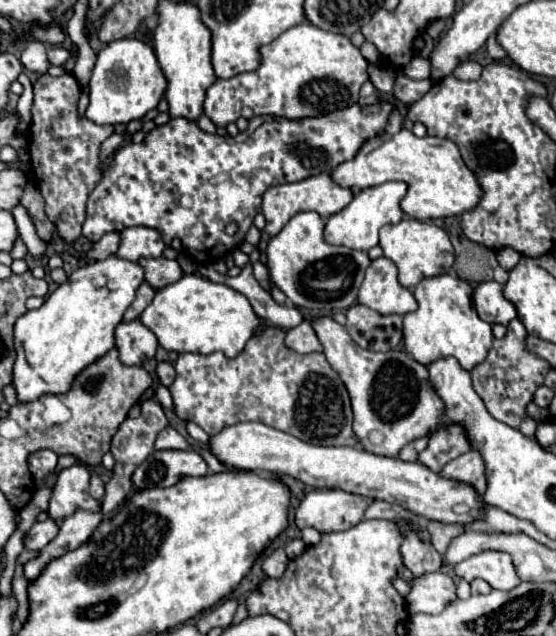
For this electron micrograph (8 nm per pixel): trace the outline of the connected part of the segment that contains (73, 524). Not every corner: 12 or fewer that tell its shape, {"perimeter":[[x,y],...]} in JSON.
{"perimeter":[[79,510],[65,518],[57,536],[23,564],[35,580],[51,560],[85,544],[101,512]]}

